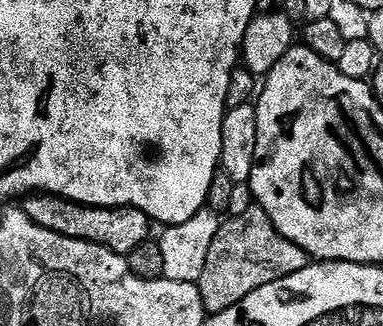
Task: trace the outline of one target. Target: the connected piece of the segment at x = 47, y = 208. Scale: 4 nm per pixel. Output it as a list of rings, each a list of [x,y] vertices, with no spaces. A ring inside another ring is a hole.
[[[38,191],[27,196],[20,208],[36,227],[56,231],[68,239],[80,239],[104,247],[113,253],[127,254],[136,251],[140,243],[151,240],[151,218],[137,207],[107,207],[105,205],[81,205],[69,197],[55,197],[49,191]]]

